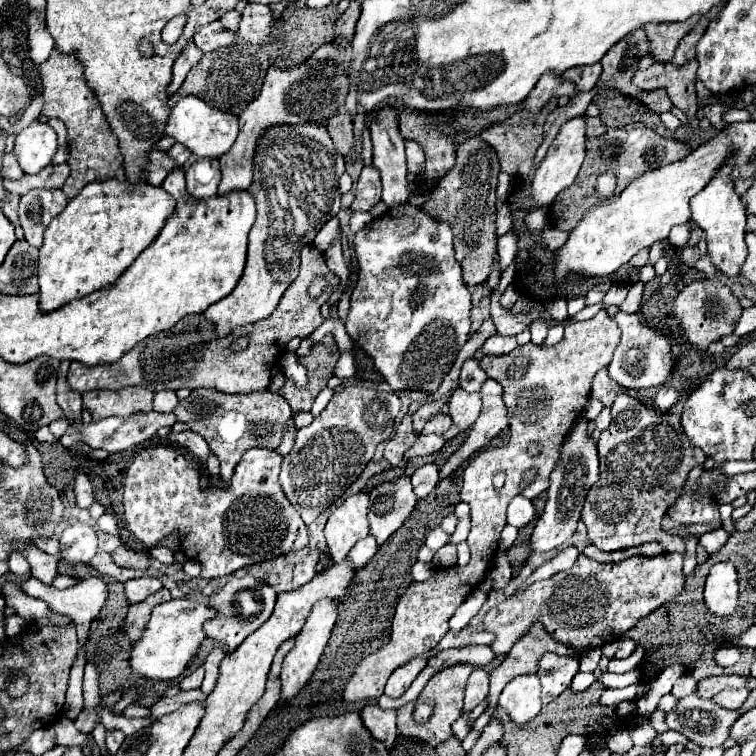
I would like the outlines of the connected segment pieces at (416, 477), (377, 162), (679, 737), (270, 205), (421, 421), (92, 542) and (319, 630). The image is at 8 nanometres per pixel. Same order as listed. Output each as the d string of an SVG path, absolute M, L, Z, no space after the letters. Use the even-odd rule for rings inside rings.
M426 464L412 474L412 486L414 486L414 494L418 498L426 498L438 482L440 482L440 478L438 478L438 466L436 464Z
M384 106L374 122L370 124L372 144L374 144L374 166L382 176L382 200L388 208L400 206L408 200L410 192L406 188L406 158L404 158L404 138L398 130L398 112Z
M673 730L667 731L667 733L658 733L657 738L661 741L662 744L666 746L670 746L672 744L681 743L685 745L688 741L688 738L681 734L680 732L676 732Z
M316 124L278 126L278 128L274 126L260 138L254 156L254 182L248 188L258 206L258 226L254 226L250 232L248 260L242 274L242 278L258 278L258 282L238 282L238 286L230 292L230 296L226 296L222 302L212 304L204 312L204 318L214 324L218 338L232 334L240 326L260 322L276 310L286 288L298 278L302 246L312 244L318 230L340 210L342 194L338 188L338 178L342 174L344 174L344 156L334 148L334 142L326 132L326 128L320 128Z
M448 396L442 398L442 400L436 400L434 404L424 404L424 406L420 406L420 410L412 416L412 418L414 418L414 430L416 430L416 432L422 432L424 424L426 424L430 418L434 418L436 414L440 414L440 408L442 408L446 402L448 402Z
M74 524L66 528L60 538L60 560L68 560L70 564L88 564L96 554L96 546L98 546L98 536L94 528L90 524Z
M326 598L322 602L318 602L318 606L314 606L314 610L310 612L310 618L306 620L306 626L302 628L302 634L296 636L296 646L284 658L282 676L280 676L280 680L282 680L282 692L280 692L278 704L294 700L302 692L302 688L308 684L308 680L314 674L314 670L316 670L316 666L320 662L320 656L322 656L322 652L326 648L326 642L328 642L330 632L334 628L336 616L338 616L338 606L334 606L334 602L326 602Z

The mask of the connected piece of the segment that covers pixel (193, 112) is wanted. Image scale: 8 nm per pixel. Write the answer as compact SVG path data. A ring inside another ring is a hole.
M182 98L174 108L166 124L166 134L172 136L176 142L188 146L200 158L220 158L230 150L238 136L238 116L220 112L218 108L208 106L200 98Z

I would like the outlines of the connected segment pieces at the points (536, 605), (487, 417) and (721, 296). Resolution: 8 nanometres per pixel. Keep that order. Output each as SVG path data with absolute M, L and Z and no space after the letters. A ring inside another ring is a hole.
M666 552L666 554L652 556L652 558L650 556L630 556L618 564L594 562L594 560L586 558L584 554L580 554L580 558L576 560L572 570L558 572L552 578L542 580L542 582L534 582L526 592L510 596L504 602L500 602L498 606L490 608L488 614L484 616L484 630L492 632L496 636L494 642L490 644L490 648L496 654L508 652L514 646L514 642L534 622L542 622L546 626L546 630L550 630L552 638L558 638L558 642L574 642L574 646L578 646L578 650L584 652L586 648L596 648L596 646L604 646L610 640L618 640L624 632L634 628L642 616L650 614L652 610L660 608L662 604L672 602L682 590L684 590L684 574L682 574L680 554Z
M486 380L486 384L480 390L482 394L482 414L470 428L470 436L462 442L462 446L446 460L446 464L440 468L440 478L448 478L454 470L458 470L472 454L482 450L496 434L500 434L508 426L506 418L506 406L502 400L502 386L496 380Z
M704 278L692 282L678 294L674 302L674 318L684 328L688 340L698 350L706 350L712 342L718 342L722 336L730 336L740 316L742 316L742 306L738 298L734 298L730 288L716 278Z

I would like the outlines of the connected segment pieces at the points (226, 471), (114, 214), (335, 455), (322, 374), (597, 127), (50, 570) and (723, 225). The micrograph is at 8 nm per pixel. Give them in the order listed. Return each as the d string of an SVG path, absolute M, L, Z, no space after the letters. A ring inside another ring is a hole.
M192 390L186 400L180 400L178 410L174 410L180 422L186 422L190 430L198 432L210 446L210 450L220 460L220 476L224 480L232 478L236 464L242 454L254 446L278 448L286 420L292 418L290 404L270 390L250 392L250 394L226 394L218 390Z
M102 180L86 184L78 196L74 196L62 214L58 214L48 230L44 232L44 244L40 246L40 262L38 262L38 284L40 284L40 310L52 312L62 308L64 304L84 298L98 288L112 284L136 258L142 250L146 250L164 228L164 220L174 212L174 198L158 186L152 184L130 184L118 180Z
M344 386L334 394L330 404L314 416L310 426L298 430L296 444L282 462L280 482L306 526L332 506L362 474L372 460L376 446L390 438L400 408L402 402L394 392Z
M326 334L324 342L314 344L312 352L306 358L300 358L300 364L308 368L308 374L316 376L318 392L324 390L328 380L334 376L334 366L338 358L340 358L340 352L338 352L338 346L332 334Z
M586 116L586 124L588 124L588 136L590 136L590 138L602 136L602 134L606 134L606 130L608 130L598 118L588 118L588 116Z
M28 546L24 552L26 560L30 562L32 566L32 574L42 580L44 584L52 584L52 580L58 576L58 558L56 556L50 556L42 550L38 550L36 546Z
M728 160L726 166L718 170L714 180L698 194L692 198L692 220L704 230L706 242L708 242L708 256L712 264L724 272L730 278L740 276L740 268L746 260L746 242L744 242L744 224L746 224L746 212L744 212L744 202L742 198L734 192L734 182L730 182L730 170L732 162Z

